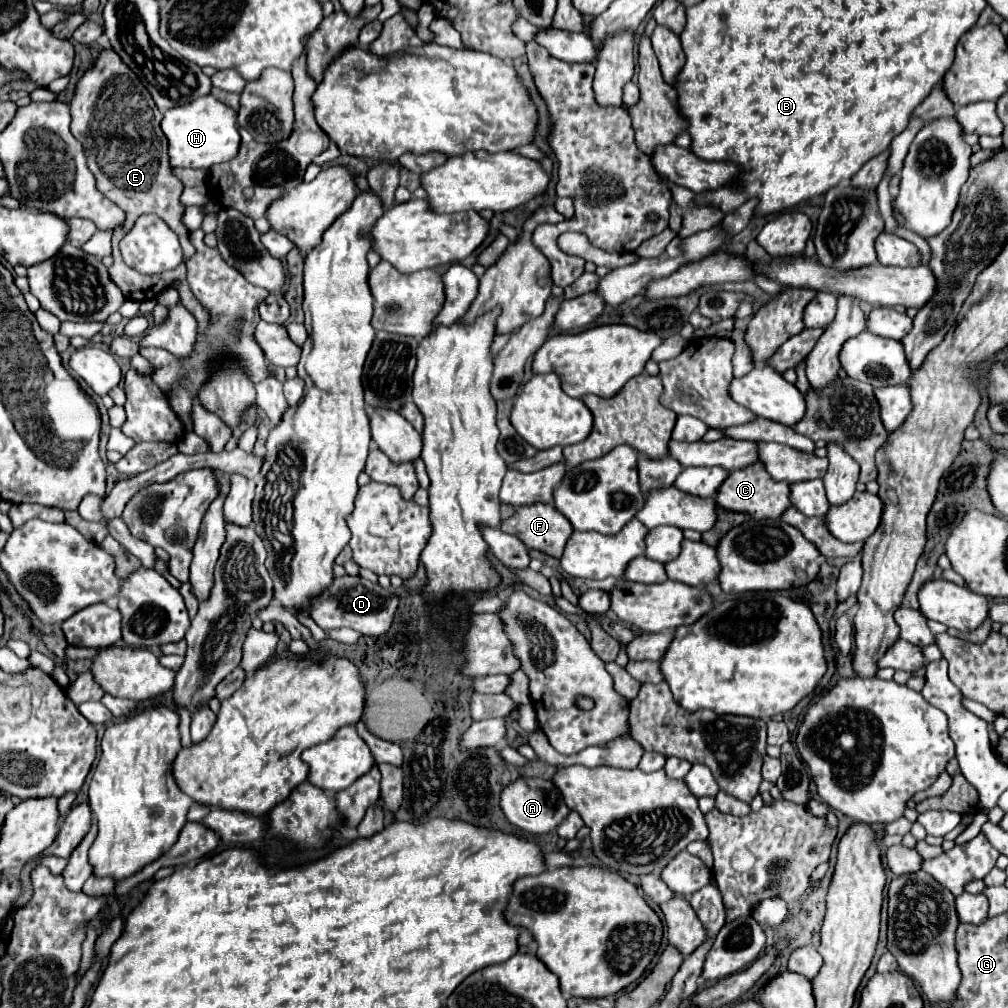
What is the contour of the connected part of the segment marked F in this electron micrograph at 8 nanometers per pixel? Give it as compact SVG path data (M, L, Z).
M552 504L520 506L512 518L504 520L500 530L520 538L528 548L540 550L552 558L560 558L566 540L574 532L572 524L554 510Z

